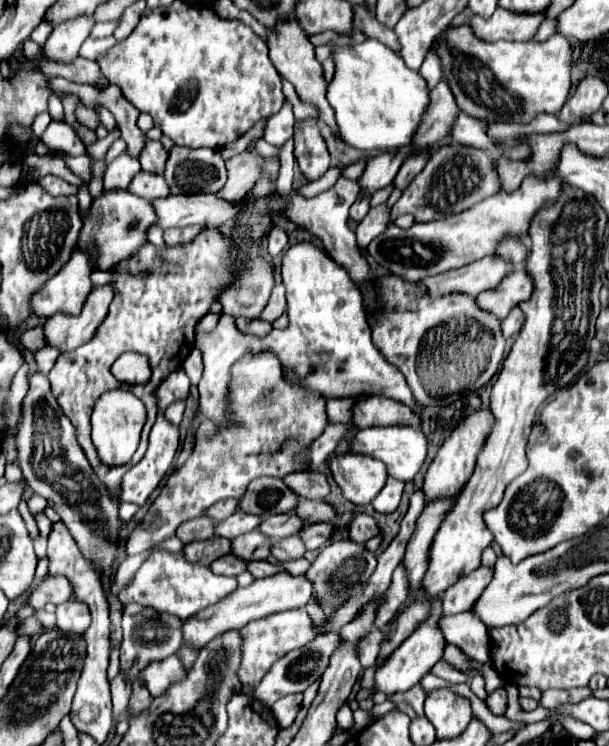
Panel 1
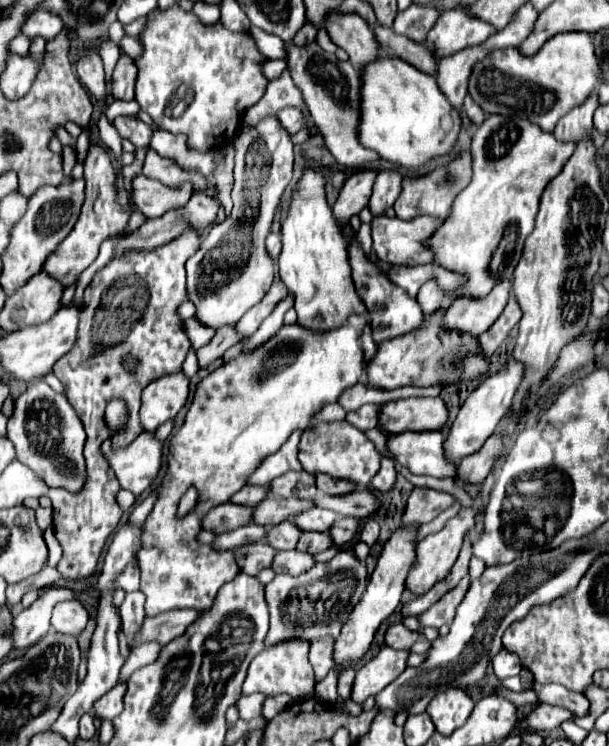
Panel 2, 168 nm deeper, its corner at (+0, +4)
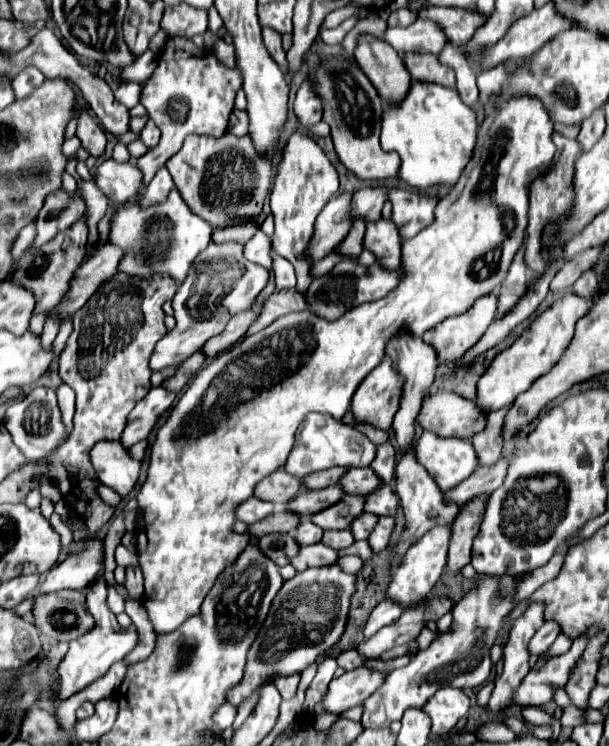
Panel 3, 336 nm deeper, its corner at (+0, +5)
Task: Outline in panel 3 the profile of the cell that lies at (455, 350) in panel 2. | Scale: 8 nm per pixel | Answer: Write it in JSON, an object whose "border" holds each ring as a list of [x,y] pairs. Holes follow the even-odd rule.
{"border":[[[382,360],[354,392],[350,412],[356,420],[374,424],[382,430],[392,426],[394,412],[398,412],[398,376],[390,368],[390,360]]]}

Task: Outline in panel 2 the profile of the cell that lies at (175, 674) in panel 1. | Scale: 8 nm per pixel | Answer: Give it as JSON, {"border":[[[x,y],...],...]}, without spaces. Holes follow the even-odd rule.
{"border":[[[140,645],[138,649],[132,649],[126,663],[120,669],[120,681],[126,681],[136,669],[154,663],[154,659],[158,659],[158,649],[160,645]]]}

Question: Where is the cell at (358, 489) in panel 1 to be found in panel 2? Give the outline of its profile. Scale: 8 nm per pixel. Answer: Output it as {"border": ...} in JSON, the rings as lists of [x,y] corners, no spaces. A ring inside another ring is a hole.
{"border":[[[320,421],[314,427],[304,429],[298,445],[298,461],[308,473],[328,473],[338,479],[354,481],[358,487],[370,485],[372,477],[380,469],[380,453],[374,443],[348,421]]]}

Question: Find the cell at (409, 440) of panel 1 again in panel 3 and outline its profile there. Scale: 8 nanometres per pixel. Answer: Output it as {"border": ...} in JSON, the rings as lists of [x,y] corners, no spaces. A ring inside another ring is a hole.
{"border":[[[426,430],[414,442],[412,452],[442,490],[454,488],[478,466],[470,440],[442,438]]]}

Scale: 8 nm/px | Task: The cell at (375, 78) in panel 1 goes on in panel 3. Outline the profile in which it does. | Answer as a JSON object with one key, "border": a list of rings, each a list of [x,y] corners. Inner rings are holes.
{"border":[[[412,80],[406,96],[398,104],[386,104],[380,144],[386,152],[398,152],[398,176],[410,186],[420,190],[428,190],[434,184],[454,186],[472,158],[478,128],[474,116],[474,110],[460,100],[454,88],[418,84],[418,80]]]}

